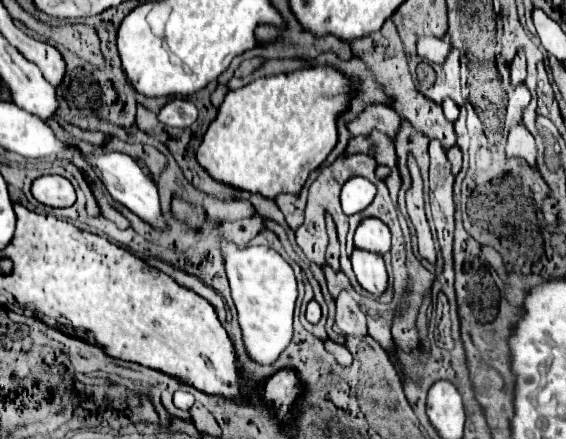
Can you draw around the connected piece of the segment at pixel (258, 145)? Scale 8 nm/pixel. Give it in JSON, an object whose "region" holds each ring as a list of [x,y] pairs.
{"region":[[[314,66],[294,72],[258,78],[240,90],[230,90],[218,108],[216,120],[210,124],[204,140],[196,152],[198,162],[212,174],[212,178],[234,188],[258,192],[276,198],[282,192],[296,194],[304,186],[308,174],[316,170],[338,142],[338,116],[348,110],[356,86],[334,66]]]}

